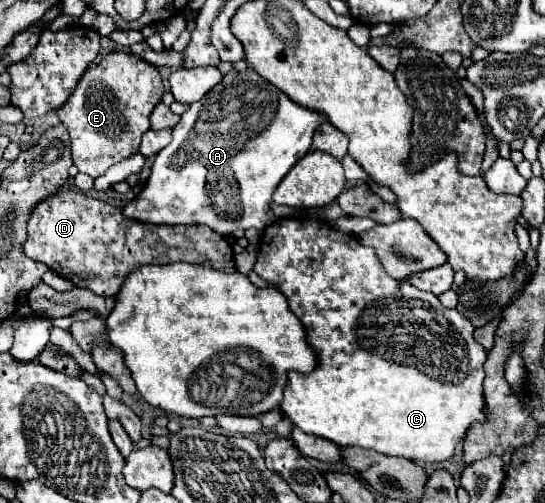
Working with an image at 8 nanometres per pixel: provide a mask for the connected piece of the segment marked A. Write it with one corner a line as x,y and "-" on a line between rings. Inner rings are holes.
230,71
198,103
180,117
174,137
152,165
150,179
142,193
124,209
124,215
156,225
208,225
220,235
232,235
242,229
266,229
276,221
270,201
282,177
308,153
312,135
326,117
318,111
294,103
286,93
262,79
256,71

